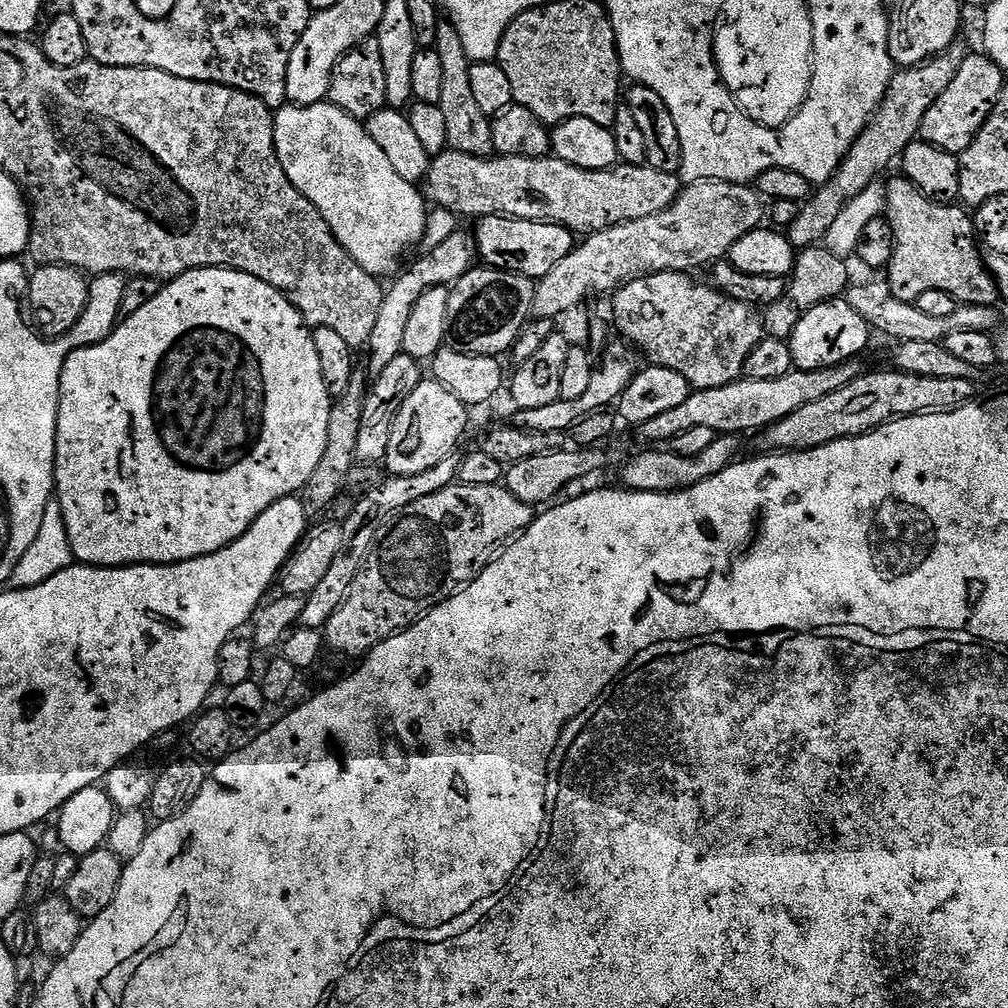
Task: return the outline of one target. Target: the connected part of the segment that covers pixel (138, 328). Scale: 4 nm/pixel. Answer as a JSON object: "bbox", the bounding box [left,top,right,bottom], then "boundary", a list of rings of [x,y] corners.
{"bbox":[55,268,334,568],"boundary":[[[199,268],[190,270],[186,274],[177,276],[175,280],[167,281],[161,287],[160,292],[138,314],[130,318],[120,320],[112,335],[96,345],[86,346],[84,349],[76,349],[68,358],[62,361],[62,367],[58,372],[60,381],[60,409],[56,415],[56,487],[55,499],[60,502],[60,509],[66,522],[66,530],[70,538],[73,557],[81,564],[91,564],[93,568],[123,568],[137,562],[151,562],[154,564],[181,564],[183,560],[193,560],[199,556],[209,556],[223,548],[229,548],[250,526],[273,504],[287,496],[296,496],[303,489],[304,483],[314,474],[318,462],[322,462],[322,454],[328,445],[328,427],[330,426],[330,414],[334,397],[326,390],[326,382],[322,378],[322,365],[318,363],[318,350],[314,350],[313,329],[304,321],[304,316],[298,311],[284,295],[274,286],[262,282],[245,272],[239,272],[233,268]]]}

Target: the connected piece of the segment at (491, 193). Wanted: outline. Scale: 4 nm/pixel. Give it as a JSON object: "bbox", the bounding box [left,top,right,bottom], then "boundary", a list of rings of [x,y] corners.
{"bbox":[422,149,682,236],"boundary":[[[449,149],[442,155],[435,157],[428,167],[428,173],[422,184],[422,194],[424,198],[435,207],[445,208],[448,212],[452,212],[457,217],[470,217],[470,220],[477,220],[482,216],[506,216],[514,217],[516,220],[526,221],[542,221],[544,223],[562,225],[564,228],[570,229],[575,235],[589,236],[595,232],[601,232],[607,228],[618,226],[622,222],[634,222],[634,218],[650,218],[650,214],[662,214],[662,210],[672,207],[682,191],[682,181],[674,172],[667,172],[666,170],[654,170],[642,164],[625,164],[621,163],[619,166],[608,169],[588,170],[574,166],[566,161],[562,161],[555,156],[547,156],[540,158],[514,158],[513,156],[474,156],[468,155],[462,151],[454,151]]]}

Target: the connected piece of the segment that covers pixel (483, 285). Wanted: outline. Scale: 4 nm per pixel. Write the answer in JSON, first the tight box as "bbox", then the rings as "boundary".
{"bbox":[448,266,537,357],"boundary":[[[476,266],[451,285],[448,332],[455,347],[471,356],[503,357],[529,323],[537,281],[497,268]]]}

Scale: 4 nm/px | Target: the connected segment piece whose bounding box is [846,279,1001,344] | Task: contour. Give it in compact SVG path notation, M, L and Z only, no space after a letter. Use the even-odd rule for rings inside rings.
M883 279L876 280L873 284L853 283L846 293L848 305L868 323L869 329L873 333L881 332L884 336L889 336L892 342L934 342L941 343L950 334L958 334L962 330L978 330L979 332L995 333L1001 327L1000 316L996 313L995 307L974 306L965 304L957 306L954 314L946 318L933 318L922 314L915 304L907 304L898 298L890 290L890 286Z

